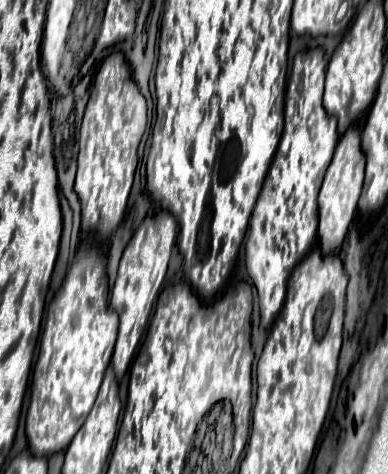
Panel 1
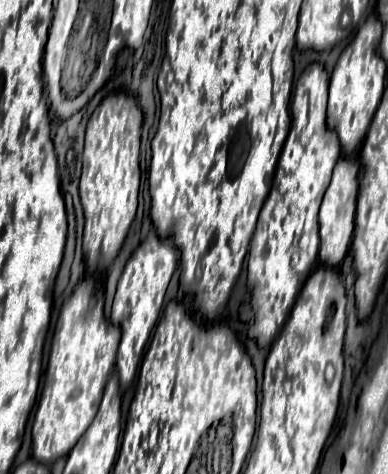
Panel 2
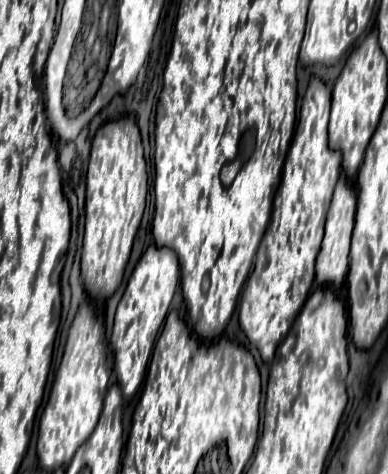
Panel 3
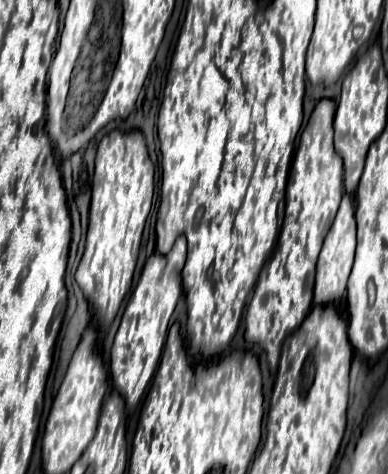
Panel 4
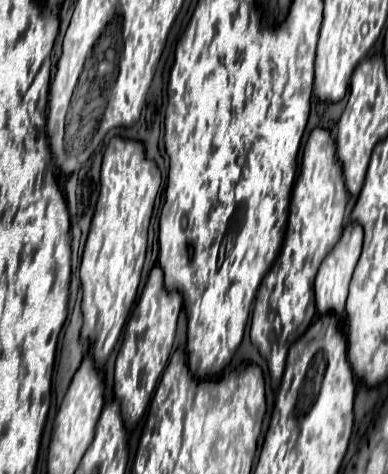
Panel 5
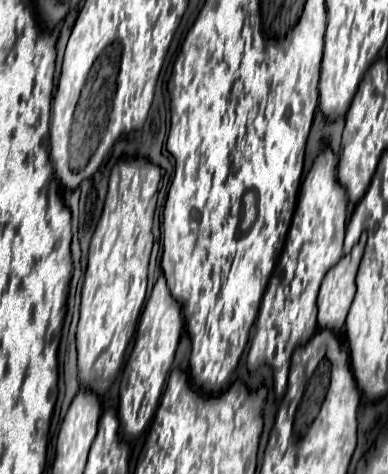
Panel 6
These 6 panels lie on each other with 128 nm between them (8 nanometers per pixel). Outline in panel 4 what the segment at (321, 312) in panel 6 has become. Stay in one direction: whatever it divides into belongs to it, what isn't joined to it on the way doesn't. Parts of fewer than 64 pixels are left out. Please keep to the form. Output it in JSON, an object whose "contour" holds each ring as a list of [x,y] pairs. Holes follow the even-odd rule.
{"contour":[[[344,194],[340,210],[336,214],[336,220],[324,240],[318,268],[316,268],[316,284],[314,284],[314,304],[336,304],[342,300],[346,292],[346,280],[350,276],[352,264],[354,264],[354,252],[356,252],[356,220],[354,220],[354,204],[348,194]]]}

